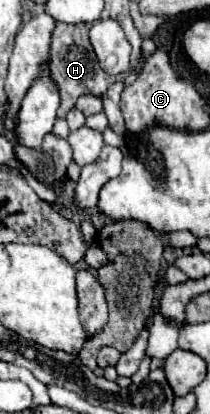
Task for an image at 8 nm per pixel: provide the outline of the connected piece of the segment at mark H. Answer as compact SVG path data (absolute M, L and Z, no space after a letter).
M57 22L55 30L53 30L49 64L51 64L53 80L57 82L59 92L61 92L61 106L59 106L59 112L57 112L59 116L65 116L75 106L79 96L83 96L83 94L103 96L105 90L115 82L113 76L105 74L99 68L97 58L93 54L93 48L89 44L87 32L89 32L89 24L63 24L63 22Z

